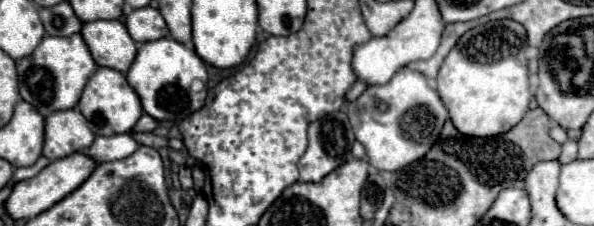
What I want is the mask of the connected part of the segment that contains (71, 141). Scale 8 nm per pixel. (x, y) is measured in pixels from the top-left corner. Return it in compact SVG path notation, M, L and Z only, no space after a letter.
M79 108L53 112L45 118L43 156L49 160L65 158L73 152L83 152L93 144L95 136L87 128Z

